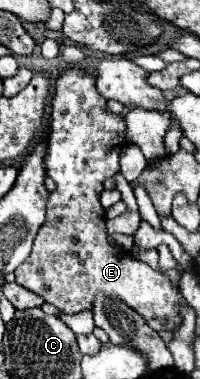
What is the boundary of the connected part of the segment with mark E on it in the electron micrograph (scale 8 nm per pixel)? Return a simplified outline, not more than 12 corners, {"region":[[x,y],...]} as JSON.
{"region":[[94,76],[56,82],[46,222],[16,282],[74,314],[98,294],[180,320],[178,288],[110,246],[102,184],[122,116]]}

